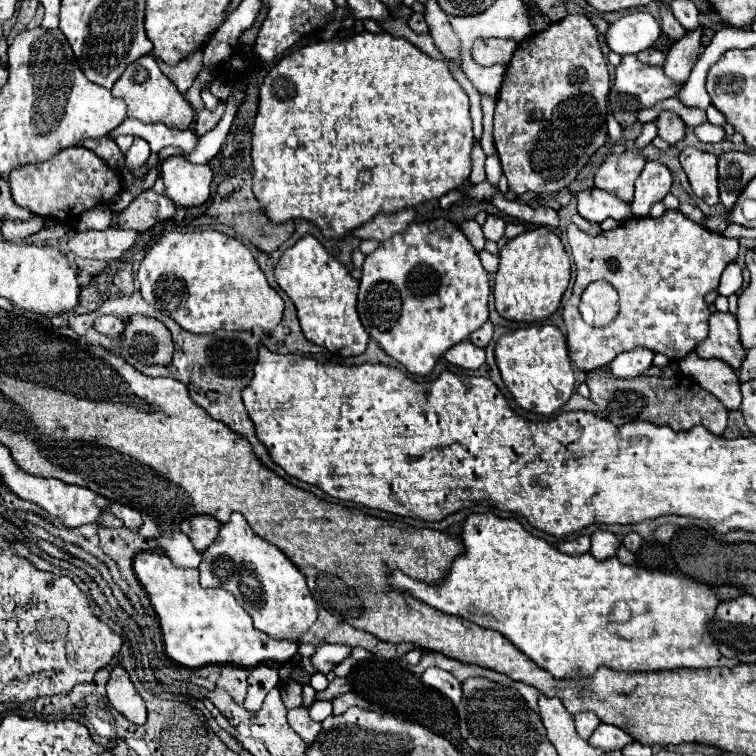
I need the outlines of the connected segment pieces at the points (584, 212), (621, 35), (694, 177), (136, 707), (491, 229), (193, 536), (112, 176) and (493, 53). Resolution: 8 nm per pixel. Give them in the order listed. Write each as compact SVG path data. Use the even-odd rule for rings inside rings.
M598 188L578 192L576 202L578 202L578 214L590 222L602 224L606 218L624 222L632 216L628 204L622 204L616 196L610 196L608 192L602 192Z
M634 12L610 24L606 42L612 52L636 54L650 48L662 34L660 22L648 12Z
M694 148L680 152L680 164L692 184L692 190L708 206L718 204L718 176L716 176L716 156Z
M116 666L106 682L106 694L110 704L128 720L134 724L144 724L146 722L146 706L144 700L138 696L134 690L126 670L122 666Z
M488 216L486 218L486 222L484 222L484 226L482 226L482 230L484 230L484 236L486 236L486 240L494 240L494 242L498 242L502 236L504 236L504 220L500 218L500 216Z
M192 516L180 524L180 530L186 532L198 552L204 552L208 544L214 542L214 538L218 536L218 528L220 522L212 516Z
M84 146L68 148L46 162L26 164L10 172L8 182L16 204L32 210L38 216L64 224L74 222L84 210L90 210L98 204L110 204L114 196L124 190L120 174L112 170L96 152Z
M488 38L478 40L472 48L472 56L480 66L494 66L494 64L508 64L516 50L514 40L504 38Z

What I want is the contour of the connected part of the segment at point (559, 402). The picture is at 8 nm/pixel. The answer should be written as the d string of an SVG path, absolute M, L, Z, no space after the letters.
M528 326L504 334L496 342L496 364L502 380L518 406L536 414L552 414L560 410L574 392L574 370L568 360L566 338L552 326Z

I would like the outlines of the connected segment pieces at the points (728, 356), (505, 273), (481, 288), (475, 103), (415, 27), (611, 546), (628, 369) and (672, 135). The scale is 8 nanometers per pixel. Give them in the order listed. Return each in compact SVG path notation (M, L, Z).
M712 312L708 324L710 334L706 340L702 340L702 344L698 344L696 354L702 358L720 358L736 370L742 364L746 350L738 340L738 326L734 314Z
M532 228L508 240L500 250L500 266L496 272L494 300L496 310L506 320L536 322L552 316L570 282L570 262L560 238L548 228Z
M438 218L430 222L412 222L406 232L384 240L366 256L358 292L358 314L368 334L388 356L400 362L410 374L426 376L448 348L466 340L474 330L488 322L488 296L488 272L482 268L478 252L458 226Z
M450 63L450 67L454 79L462 86L462 88L464 88L465 92L468 94L470 100L470 115L473 123L474 138L476 138L476 140L480 140L483 131L481 96L461 70L458 70L453 63Z
M415 13L408 19L410 28L418 34L429 33L428 26L425 22L424 16L421 13Z
M596 530L596 532L592 534L590 554L592 554L596 560L612 558L612 556L616 556L616 550L618 550L618 538L616 538L612 532Z
M648 348L622 352L608 364L608 374L614 378L638 378L644 374L644 370L648 370L648 366L652 364L652 358L654 358L654 352L650 352Z
M662 110L654 122L658 126L658 136L668 144L676 144L678 140L684 138L684 122L678 114L670 110Z

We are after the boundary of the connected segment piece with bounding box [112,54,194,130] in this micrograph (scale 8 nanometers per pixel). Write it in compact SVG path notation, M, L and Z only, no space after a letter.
M152 54L140 56L138 60L134 60L132 64L126 66L124 74L118 78L118 82L112 88L112 96L122 98L128 106L128 118L136 118L140 122L162 122L162 124L170 124L170 128L188 128L194 120L194 112L190 108L190 104L186 102L184 94L180 94L174 84L170 84L170 80L162 74L162 70L158 68L156 60Z

